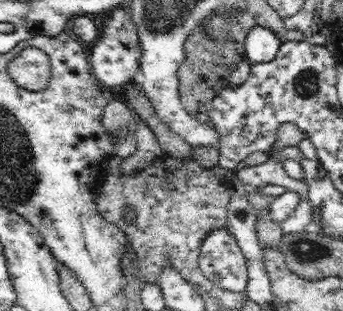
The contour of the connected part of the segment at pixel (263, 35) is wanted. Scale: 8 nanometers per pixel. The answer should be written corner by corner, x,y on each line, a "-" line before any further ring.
257,24
246,37
245,52
251,63
267,63
276,56
281,45
273,31

